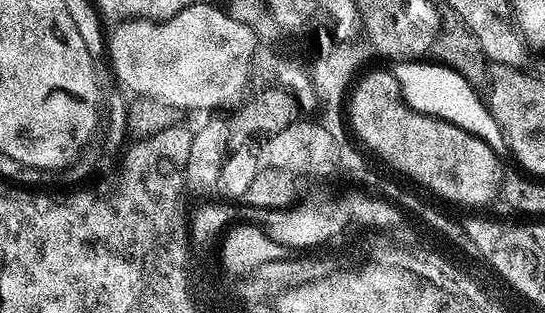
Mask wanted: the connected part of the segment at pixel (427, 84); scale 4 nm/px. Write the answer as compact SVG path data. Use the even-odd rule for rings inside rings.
M415 60L395 63L391 72L398 82L403 99L413 110L425 115L437 116L447 123L455 124L458 128L465 129L470 135L476 135L479 139L485 140L490 147L506 148L507 142L497 126L497 121L493 120L490 108L478 90L455 70L449 70L443 64Z

